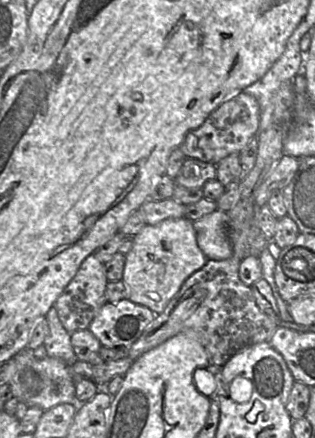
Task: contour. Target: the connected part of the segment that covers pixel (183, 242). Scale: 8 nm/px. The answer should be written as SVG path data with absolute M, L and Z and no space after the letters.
M183 217L166 219L157 225L146 224L134 236L133 246L125 254L122 281L126 298L146 306L157 315L165 309L185 280L207 261L208 258L197 244L193 221Z

